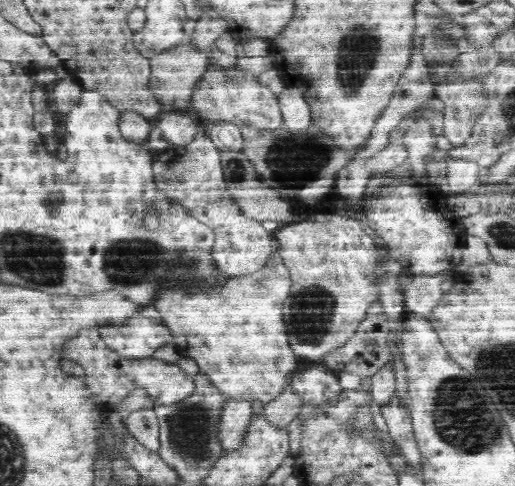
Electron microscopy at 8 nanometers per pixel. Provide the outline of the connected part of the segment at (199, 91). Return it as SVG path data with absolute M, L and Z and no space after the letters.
M209 66L202 78L196 83L191 95L191 106L196 114L200 114L206 124L214 124L216 120L228 120L234 124L250 124L256 128L280 128L284 118L278 106L276 96L268 86L258 84L250 74L242 74L238 78L226 78L218 74L218 66Z

